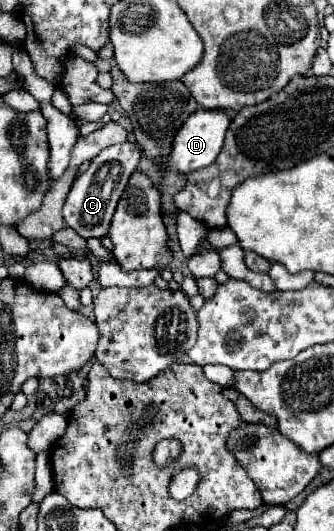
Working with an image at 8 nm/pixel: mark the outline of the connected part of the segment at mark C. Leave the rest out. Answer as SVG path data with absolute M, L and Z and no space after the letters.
M135 142L115 144L115 146L109 146L103 152L99 152L91 160L89 168L71 186L71 192L69 192L67 202L63 206L65 224L71 226L81 238L107 236L109 222L113 218L117 202L119 202L131 174L139 168L139 160L141 160L141 148Z

